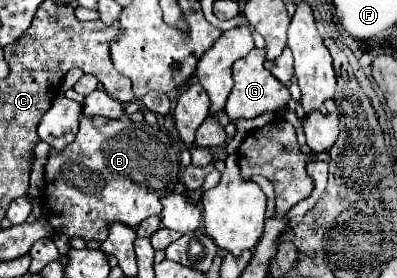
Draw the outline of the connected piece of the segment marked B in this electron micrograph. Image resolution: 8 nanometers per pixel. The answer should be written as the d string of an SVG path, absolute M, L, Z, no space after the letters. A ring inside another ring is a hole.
M82 116L80 132L72 144L64 150L50 148L48 160L44 164L44 204L48 212L50 226L70 238L82 238L84 242L104 242L112 222L122 222L130 228L136 228L142 220L160 214L160 200L174 192L180 182L180 158L172 148L172 142L166 132L152 128L148 124L134 124L128 116L124 120L108 120L98 116Z

